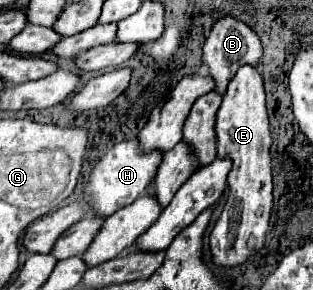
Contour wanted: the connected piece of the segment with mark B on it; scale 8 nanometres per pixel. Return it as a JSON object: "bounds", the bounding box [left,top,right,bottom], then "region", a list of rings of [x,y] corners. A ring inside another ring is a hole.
{"bounds":[201,17,263,95],"region":[[[225,17],[225,19],[219,19],[213,25],[211,35],[205,41],[205,45],[203,45],[203,57],[201,57],[201,61],[203,61],[203,65],[209,67],[209,75],[215,81],[215,91],[219,95],[223,95],[227,91],[229,81],[237,73],[237,69],[243,67],[243,65],[259,67],[261,57],[263,57],[263,45],[259,41],[257,33],[253,29],[249,29],[243,21],[237,21],[233,17]]]}

